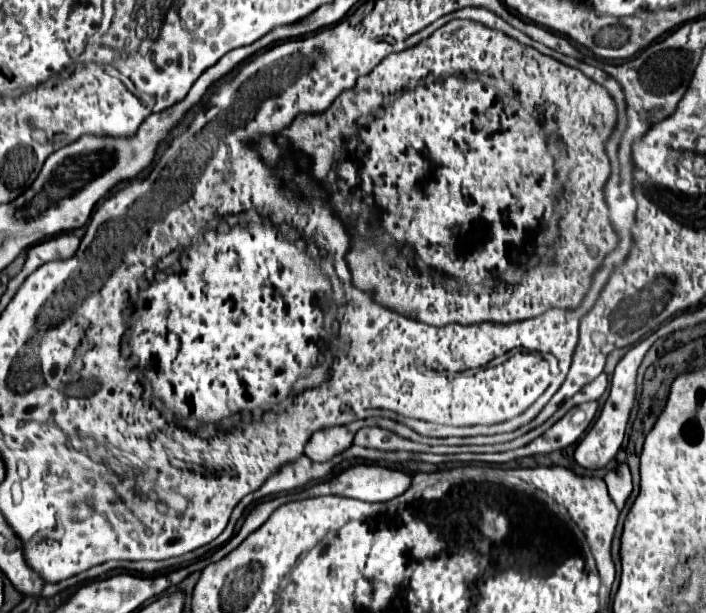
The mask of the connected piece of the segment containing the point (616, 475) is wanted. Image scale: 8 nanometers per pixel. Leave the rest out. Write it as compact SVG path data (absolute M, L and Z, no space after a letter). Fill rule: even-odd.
M620 464L616 470L608 472L604 482L608 486L608 494L610 494L612 502L616 504L618 510L622 510L626 506L626 500L632 494L632 478L630 478L628 464Z

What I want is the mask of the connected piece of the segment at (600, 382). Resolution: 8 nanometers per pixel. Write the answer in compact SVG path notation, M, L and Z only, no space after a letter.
M600 374L594 382L590 382L588 386L584 386L584 390L580 390L580 394L572 396L572 398L570 398L568 402L564 402L564 406L560 406L560 408L564 408L564 414L566 414L570 408L574 408L574 406L578 406L578 404L598 400L598 398L606 392L606 386L608 386L606 374Z

